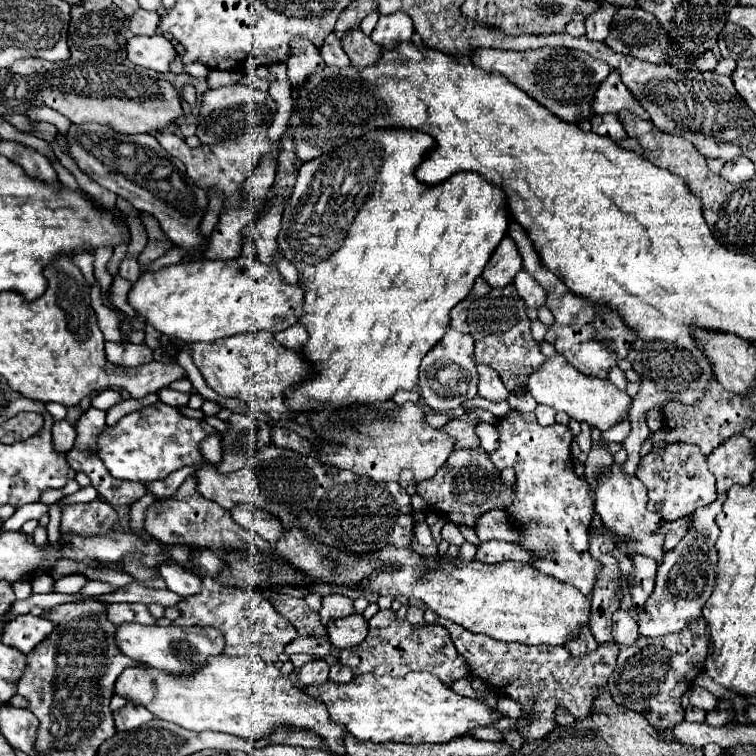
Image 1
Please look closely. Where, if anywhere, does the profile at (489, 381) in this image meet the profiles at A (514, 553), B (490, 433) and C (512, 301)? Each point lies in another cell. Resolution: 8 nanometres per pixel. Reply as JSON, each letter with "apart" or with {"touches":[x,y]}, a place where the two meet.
{"A":"apart","B":"apart","C":{"touches":[498,375]}}

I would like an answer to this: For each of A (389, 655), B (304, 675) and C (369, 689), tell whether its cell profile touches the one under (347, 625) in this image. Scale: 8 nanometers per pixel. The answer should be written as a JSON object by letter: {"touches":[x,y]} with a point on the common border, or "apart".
{"A":{"touches":[357,644]},"B":"apart","C":"apart"}

